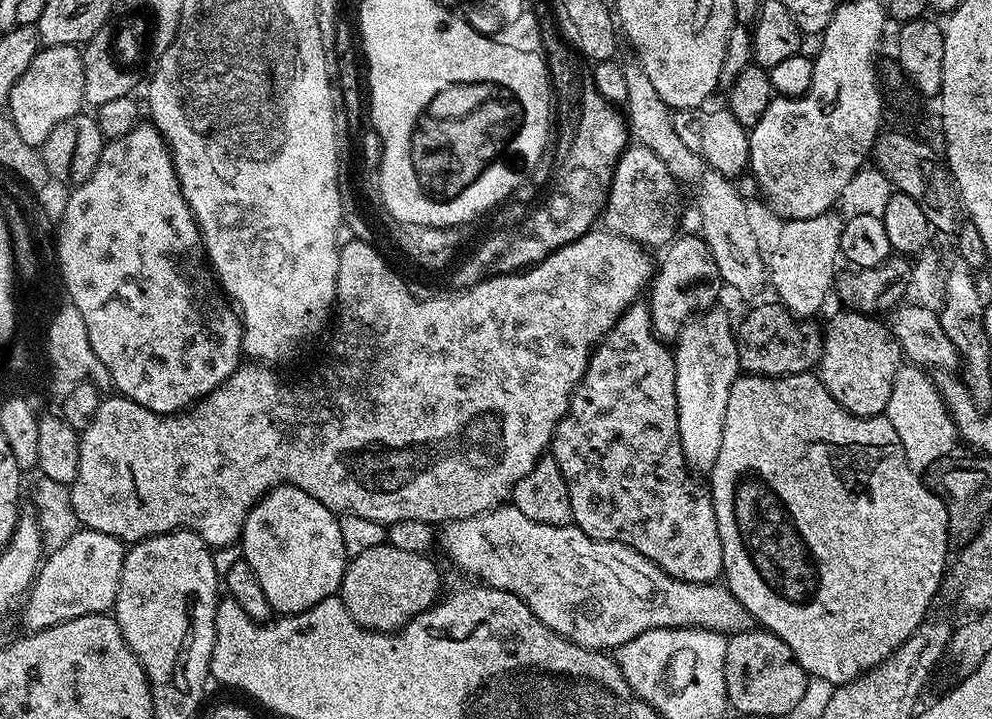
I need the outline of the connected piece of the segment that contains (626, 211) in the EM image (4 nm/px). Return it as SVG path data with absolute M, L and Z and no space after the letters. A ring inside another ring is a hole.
M629 146L616 163L614 178L608 195L608 205L602 213L602 224L607 231L645 249L663 249L672 243L680 224L681 185L666 170L666 162L654 150Z

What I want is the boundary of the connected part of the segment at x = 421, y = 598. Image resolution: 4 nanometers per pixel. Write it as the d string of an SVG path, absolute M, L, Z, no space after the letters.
M385 542L347 561L338 595L348 613L364 628L394 632L431 608L441 592L440 572L432 565L430 557Z

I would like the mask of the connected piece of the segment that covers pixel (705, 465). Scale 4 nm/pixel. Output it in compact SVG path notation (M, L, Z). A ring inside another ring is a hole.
M704 310L685 324L674 341L676 369L674 390L678 402L678 438L684 463L693 473L711 473L722 446L722 426L726 426L726 402L730 386L741 375L734 324L724 312Z

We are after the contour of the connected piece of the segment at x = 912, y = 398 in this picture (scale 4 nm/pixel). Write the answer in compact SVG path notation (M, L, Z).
M904 366L896 374L894 390L890 394L890 402L886 413L888 421L898 430L898 438L902 442L902 450L910 462L910 466L917 470L927 470L931 464L945 459L955 444L958 444L956 424L944 404L944 397L936 388L935 379L925 369L919 366Z

